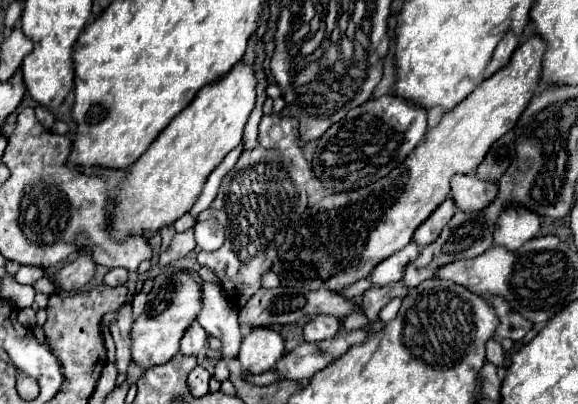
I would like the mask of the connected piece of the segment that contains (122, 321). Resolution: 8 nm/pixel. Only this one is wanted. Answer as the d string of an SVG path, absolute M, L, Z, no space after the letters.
M132 297L124 303L124 307L118 311L114 321L110 323L110 333L116 343L116 359L118 359L118 371L126 373L126 367L130 365L130 327L134 323L132 315Z

